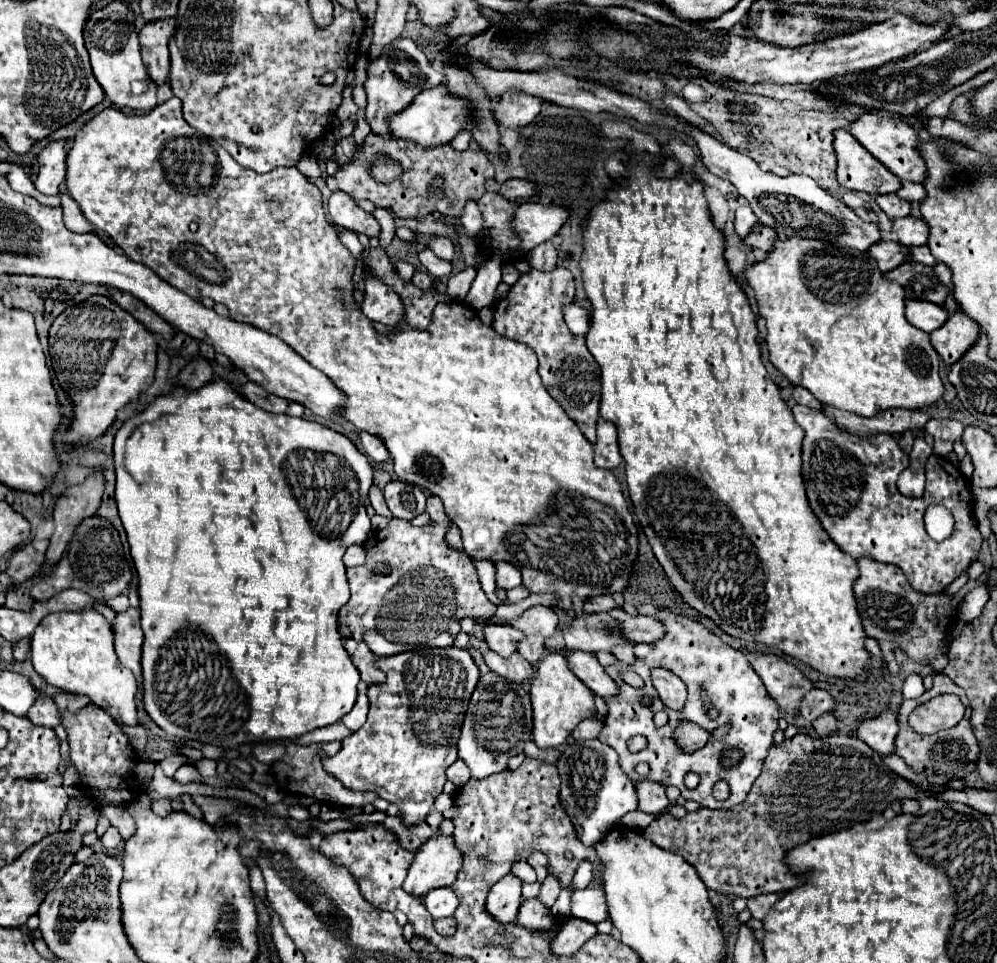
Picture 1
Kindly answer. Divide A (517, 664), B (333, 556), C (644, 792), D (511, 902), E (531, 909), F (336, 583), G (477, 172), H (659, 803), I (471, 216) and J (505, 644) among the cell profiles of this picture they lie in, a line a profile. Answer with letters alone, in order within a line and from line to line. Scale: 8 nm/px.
A
B F
C H
D
E
G
I
J

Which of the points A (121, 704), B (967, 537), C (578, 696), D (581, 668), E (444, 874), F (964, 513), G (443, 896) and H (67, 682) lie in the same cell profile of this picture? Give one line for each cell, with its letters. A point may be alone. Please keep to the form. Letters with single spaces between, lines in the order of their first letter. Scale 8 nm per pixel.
A H
B F
C
D
E
G

